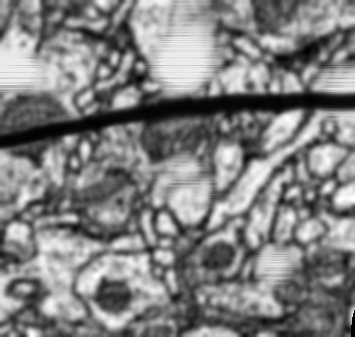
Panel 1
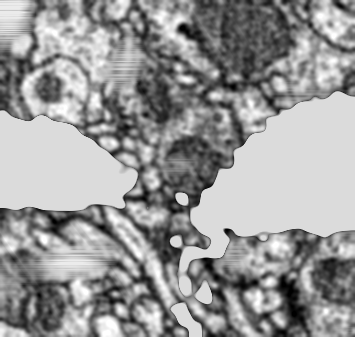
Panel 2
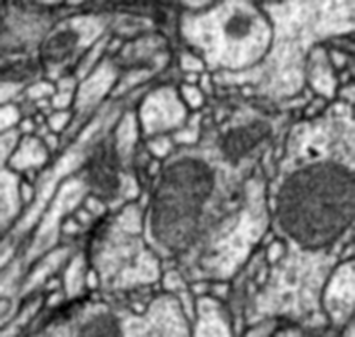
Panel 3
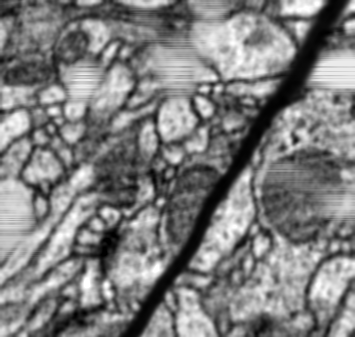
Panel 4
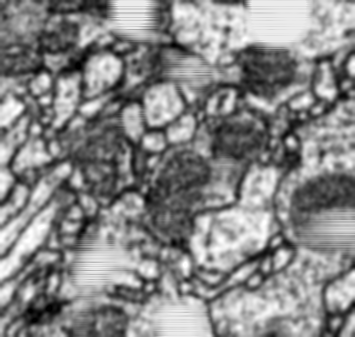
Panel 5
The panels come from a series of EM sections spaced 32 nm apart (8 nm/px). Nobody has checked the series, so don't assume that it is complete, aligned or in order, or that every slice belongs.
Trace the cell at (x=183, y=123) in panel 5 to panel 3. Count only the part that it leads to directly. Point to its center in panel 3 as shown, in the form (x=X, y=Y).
(x=189, y=135)

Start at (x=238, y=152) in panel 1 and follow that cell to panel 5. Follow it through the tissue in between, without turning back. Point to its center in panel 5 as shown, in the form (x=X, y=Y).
(x=131, y=116)

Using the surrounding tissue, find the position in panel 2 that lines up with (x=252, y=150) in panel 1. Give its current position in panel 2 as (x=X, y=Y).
(x=163, y=243)

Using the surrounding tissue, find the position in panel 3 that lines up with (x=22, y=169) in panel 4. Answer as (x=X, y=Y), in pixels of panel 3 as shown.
(x=10, y=155)

